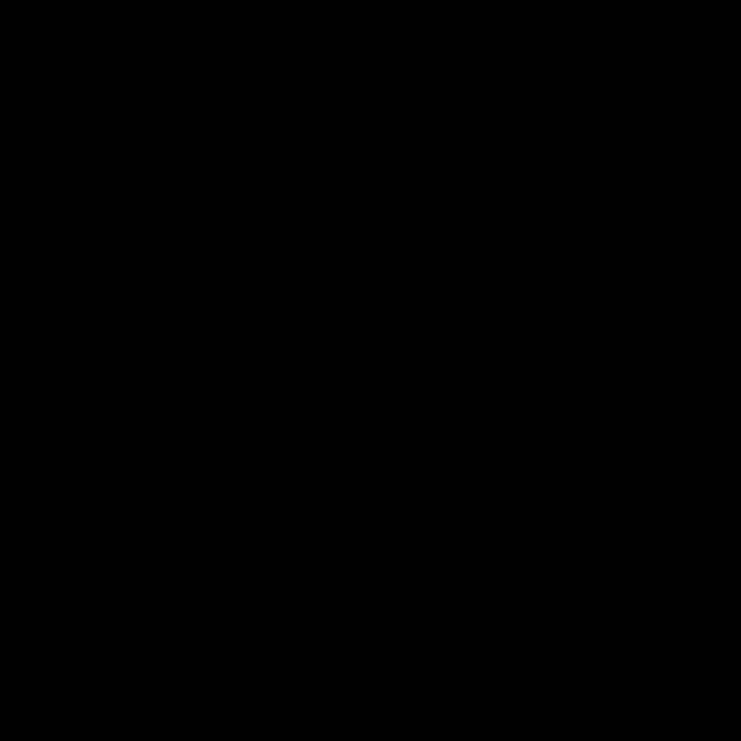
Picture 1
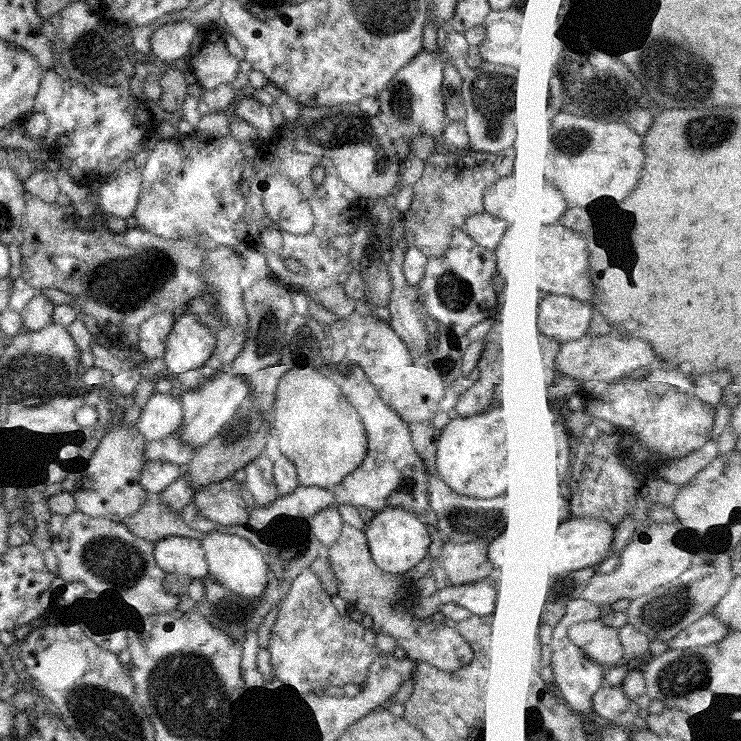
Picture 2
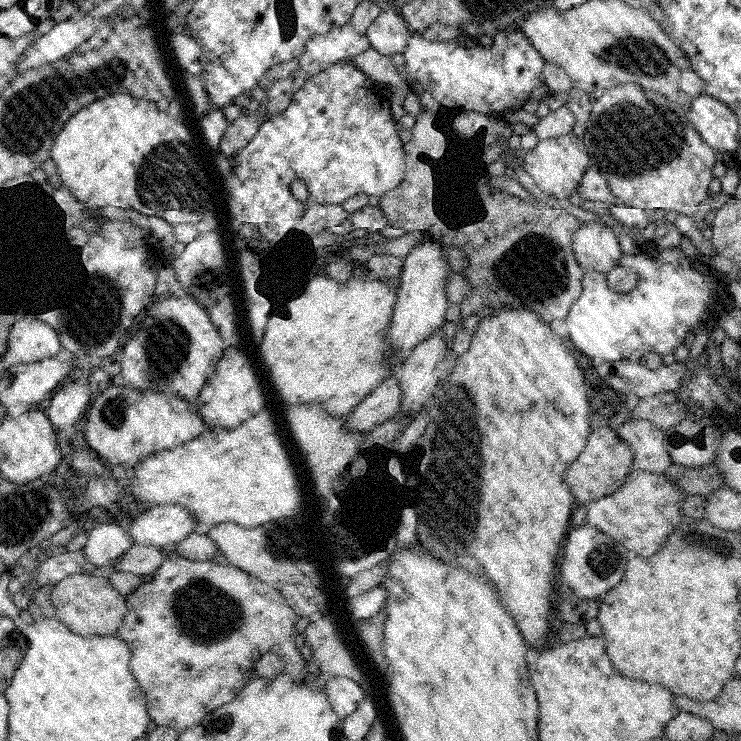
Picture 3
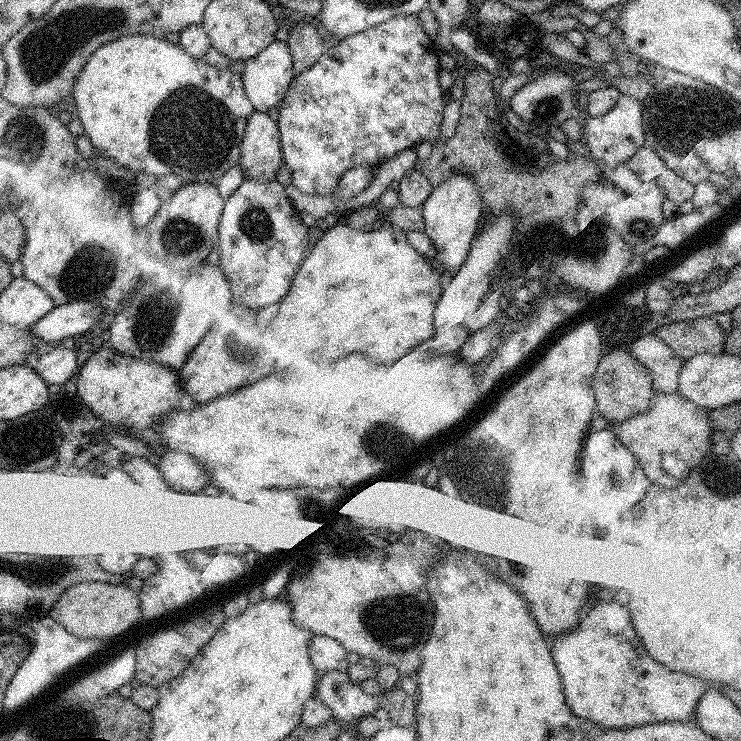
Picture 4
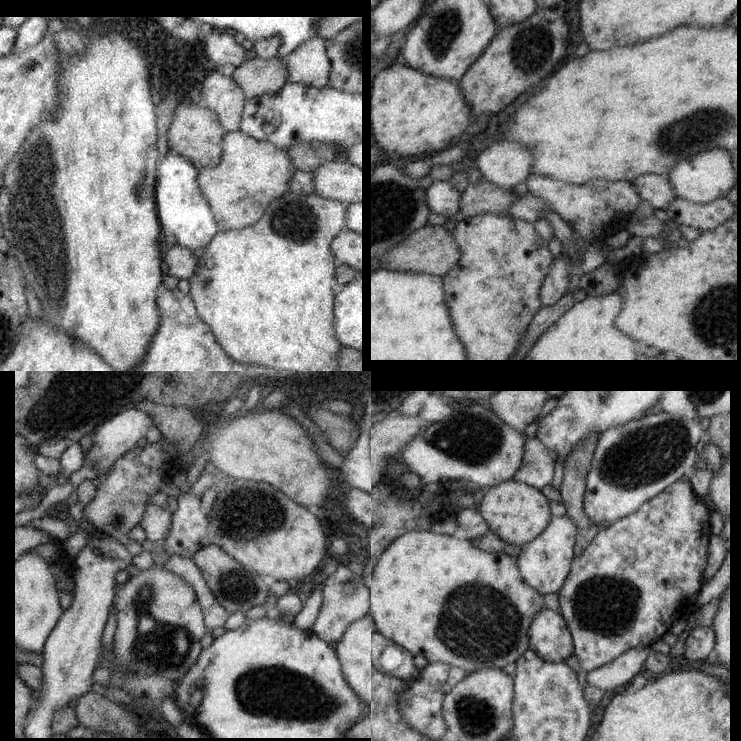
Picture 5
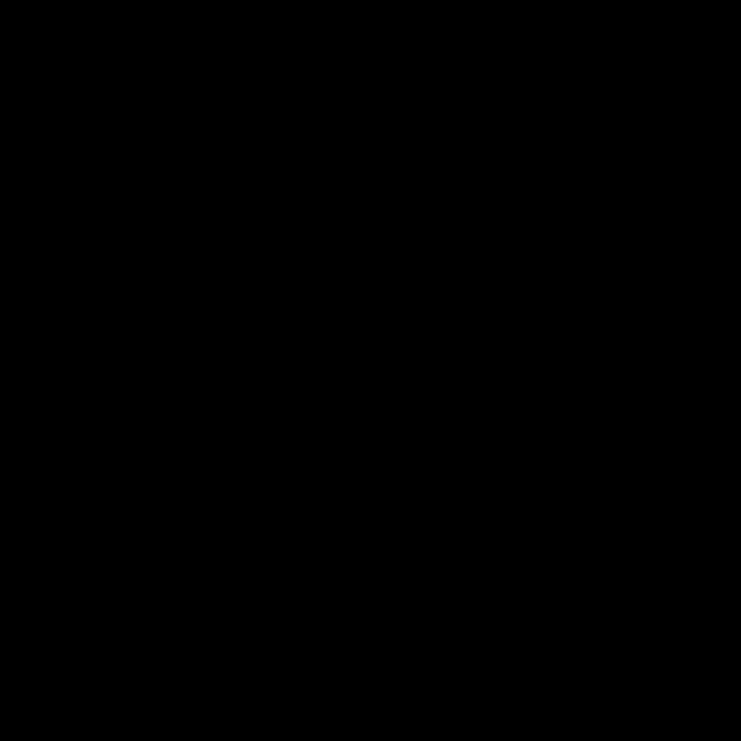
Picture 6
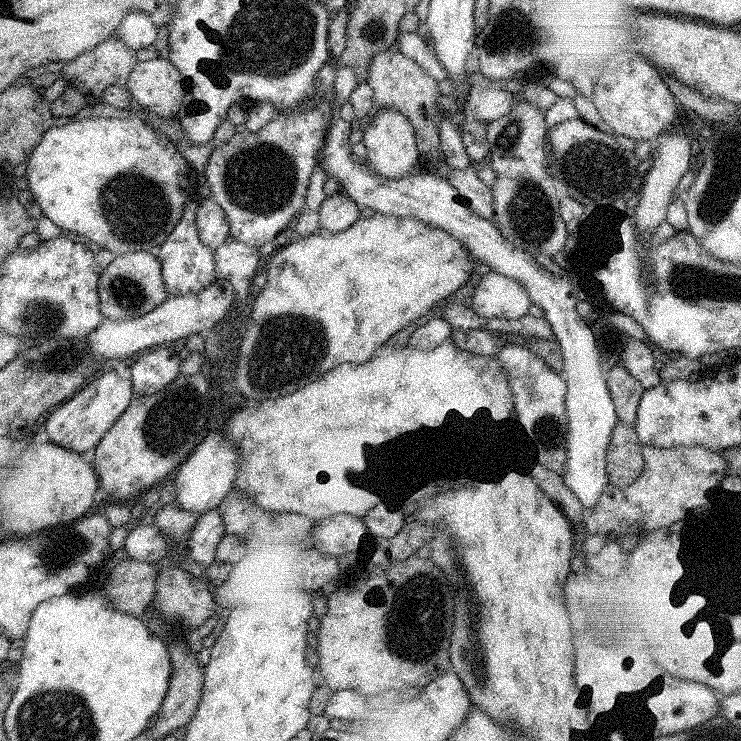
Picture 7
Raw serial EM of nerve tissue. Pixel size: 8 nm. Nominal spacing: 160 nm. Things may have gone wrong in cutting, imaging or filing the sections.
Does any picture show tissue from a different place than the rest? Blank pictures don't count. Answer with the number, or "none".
2

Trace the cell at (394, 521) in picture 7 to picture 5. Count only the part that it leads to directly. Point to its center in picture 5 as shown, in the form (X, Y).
(700, 178)

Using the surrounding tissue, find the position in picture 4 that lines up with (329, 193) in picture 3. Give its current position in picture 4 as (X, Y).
(379, 148)

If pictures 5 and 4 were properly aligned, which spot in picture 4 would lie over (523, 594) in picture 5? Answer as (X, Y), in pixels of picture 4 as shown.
(242, 108)

